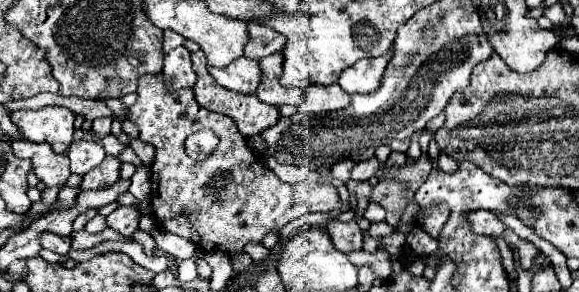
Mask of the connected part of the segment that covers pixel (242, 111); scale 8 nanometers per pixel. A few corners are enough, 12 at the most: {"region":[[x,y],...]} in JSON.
{"region":[[202,50],[192,54],[194,96],[210,112],[230,116],[242,136],[278,122],[278,108],[254,94],[218,86]]}

